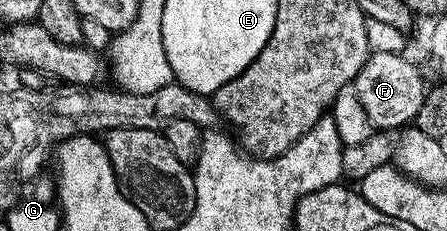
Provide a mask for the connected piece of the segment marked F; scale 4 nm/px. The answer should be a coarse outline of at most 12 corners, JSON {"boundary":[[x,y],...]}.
{"boundary":[[371,51],[354,80],[375,129],[409,125],[428,84],[402,54]]}

